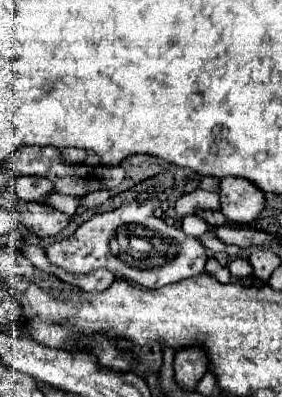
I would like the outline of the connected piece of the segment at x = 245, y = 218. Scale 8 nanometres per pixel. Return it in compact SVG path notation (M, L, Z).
M220 179L222 213L234 223L252 223L266 207L266 195L246 179Z

